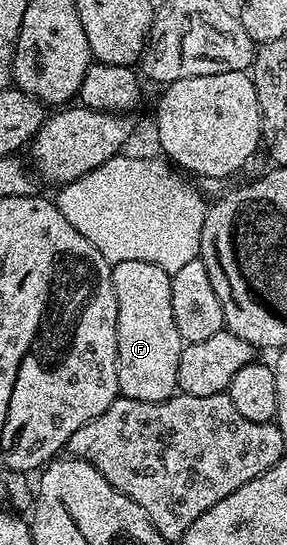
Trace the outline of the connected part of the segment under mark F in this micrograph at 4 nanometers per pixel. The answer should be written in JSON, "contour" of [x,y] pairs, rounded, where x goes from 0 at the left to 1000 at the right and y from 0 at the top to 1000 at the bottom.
{"contour":[[[453,475],[449,479],[401,481],[390,486],[390,517],[397,519],[397,541],[411,549],[411,710],[418,712],[418,727],[481,732],[484,736],[571,736],[617,719],[620,659],[634,651],[645,635],[645,628],[631,626],[620,615],[620,600],[606,593],[606,571],[592,563],[592,519],[599,510],[578,497],[564,497],[557,486]]]}

